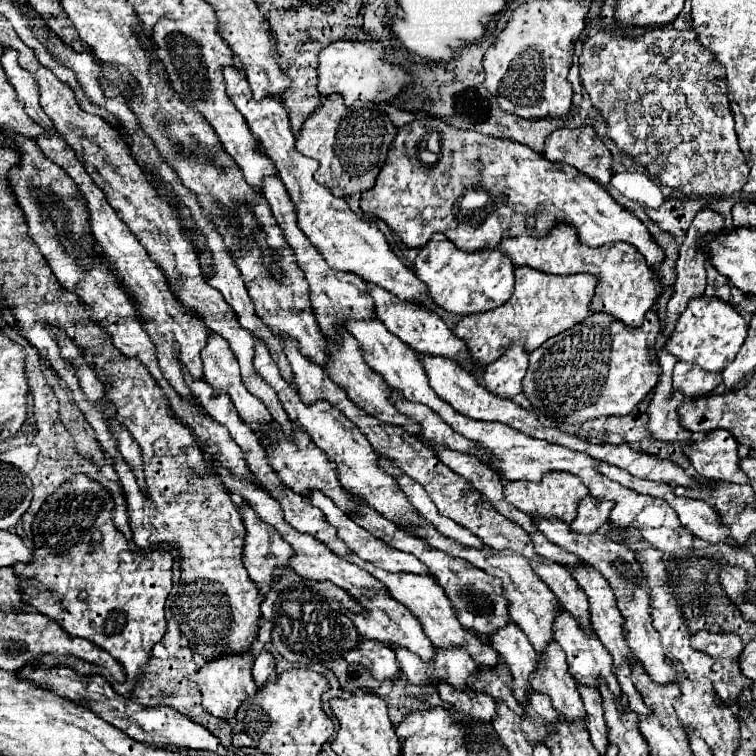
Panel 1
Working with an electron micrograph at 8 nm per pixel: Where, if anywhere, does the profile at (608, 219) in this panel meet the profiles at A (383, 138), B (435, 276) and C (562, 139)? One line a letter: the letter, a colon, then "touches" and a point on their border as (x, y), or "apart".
A: touches (382, 163)
B: touches (455, 244)
C: touches (576, 168)

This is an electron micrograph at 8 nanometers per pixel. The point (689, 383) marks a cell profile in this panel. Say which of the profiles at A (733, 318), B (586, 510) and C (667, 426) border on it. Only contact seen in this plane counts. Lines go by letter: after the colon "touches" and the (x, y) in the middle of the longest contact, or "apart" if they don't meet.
A: touches (698, 366)
B: apart
C: touches (672, 383)

